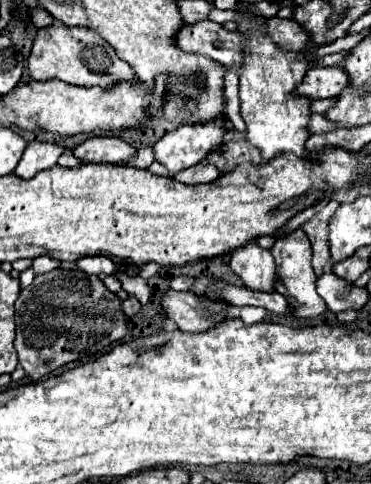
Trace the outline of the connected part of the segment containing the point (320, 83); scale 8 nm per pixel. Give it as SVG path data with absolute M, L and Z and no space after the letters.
M340 67L310 69L304 77L304 83L296 87L296 95L308 95L308 99L328 99L336 97L348 85L348 75Z

